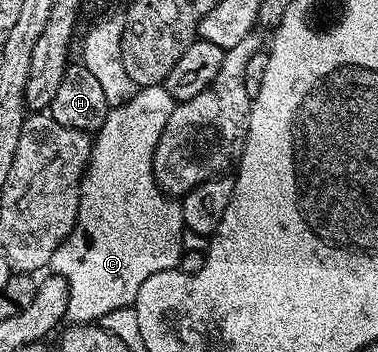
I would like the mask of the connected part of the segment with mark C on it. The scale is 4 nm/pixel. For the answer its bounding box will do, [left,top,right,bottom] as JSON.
[49,86,184,324]

